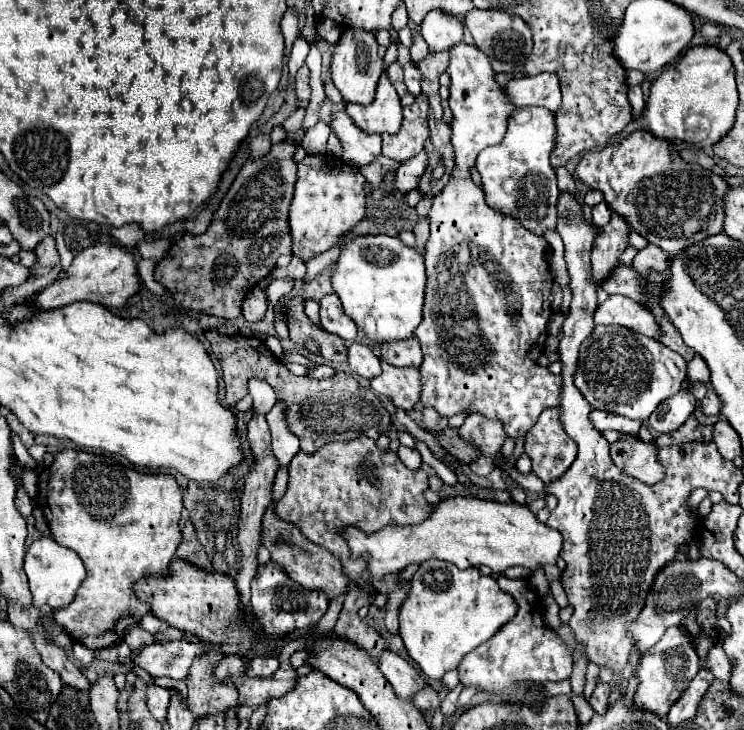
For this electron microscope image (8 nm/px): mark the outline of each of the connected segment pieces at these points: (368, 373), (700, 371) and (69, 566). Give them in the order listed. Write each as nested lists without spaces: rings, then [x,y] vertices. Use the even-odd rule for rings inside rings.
[[[352,344],[348,348],[348,366],[354,374],[362,376],[362,378],[376,378],[382,368],[380,368],[380,358],[372,352],[372,348],[364,346],[364,344]]]
[[[698,354],[688,362],[688,380],[692,384],[696,384],[696,382],[708,384],[710,382],[710,370],[708,370],[704,358],[700,358]]]
[[[40,538],[40,540],[32,542],[32,546],[26,550],[24,572],[28,576],[28,584],[34,594],[36,606],[48,604],[52,610],[66,606],[74,598],[76,588],[82,584],[82,580],[86,576],[80,556],[66,546],[60,546],[52,538]]]

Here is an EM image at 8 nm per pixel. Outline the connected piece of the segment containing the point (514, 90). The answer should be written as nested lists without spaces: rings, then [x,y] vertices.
[[[552,72],[514,78],[506,84],[506,90],[516,106],[544,106],[556,112],[562,102],[560,80]]]

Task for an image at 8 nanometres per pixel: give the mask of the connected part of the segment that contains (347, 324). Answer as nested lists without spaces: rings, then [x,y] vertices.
[[[328,294],[322,298],[320,302],[320,320],[326,332],[332,332],[336,336],[340,336],[342,340],[354,340],[358,326],[352,318],[348,318],[348,314],[344,312],[340,298],[336,294]]]

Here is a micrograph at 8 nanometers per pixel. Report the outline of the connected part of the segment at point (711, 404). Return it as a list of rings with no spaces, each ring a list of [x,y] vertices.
[[[712,386],[708,388],[706,396],[702,398],[702,410],[706,416],[720,416],[722,414],[722,400],[718,398],[718,394],[712,390]]]

